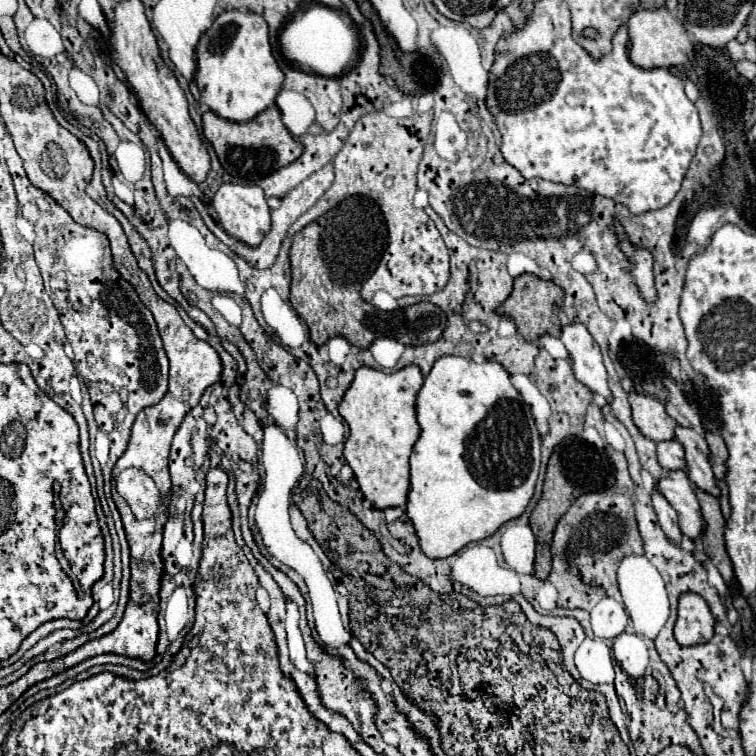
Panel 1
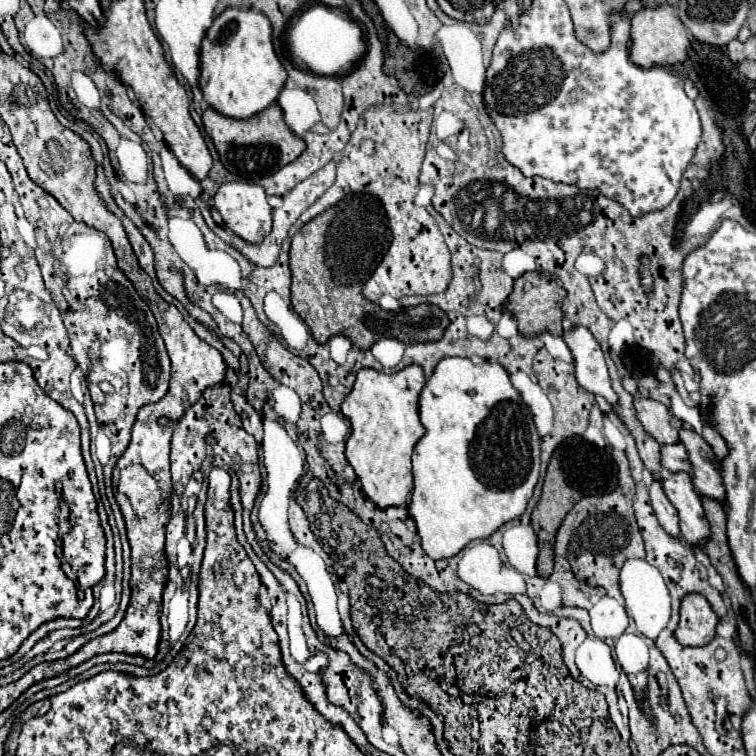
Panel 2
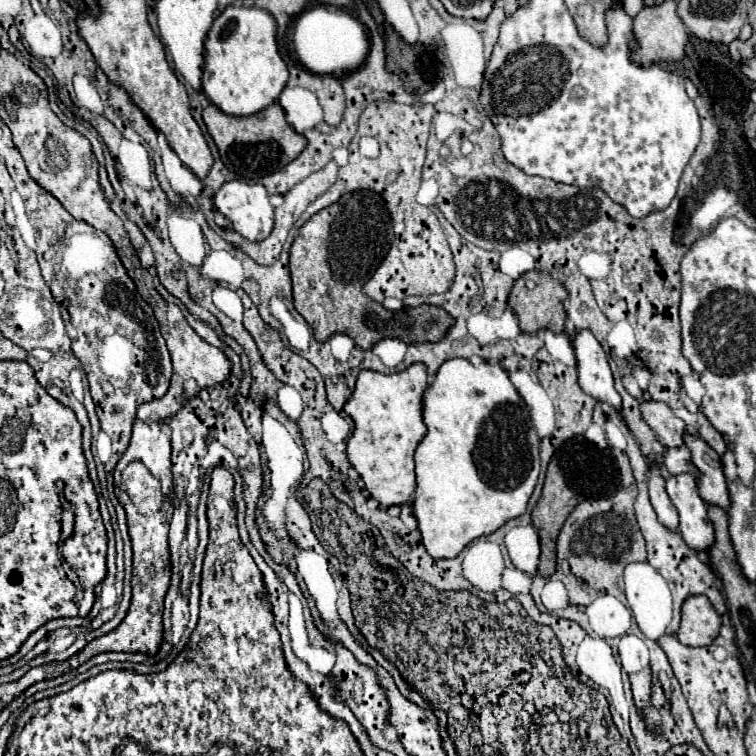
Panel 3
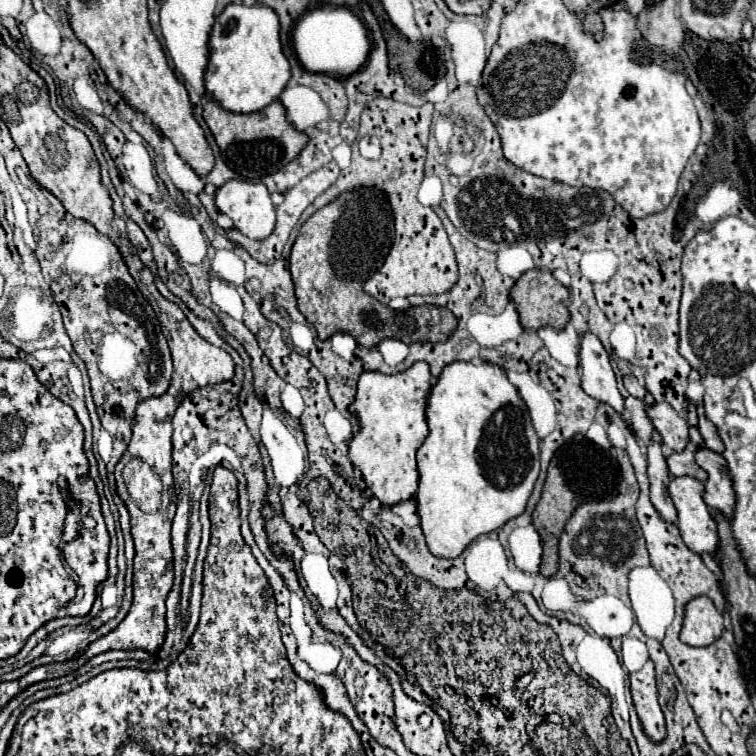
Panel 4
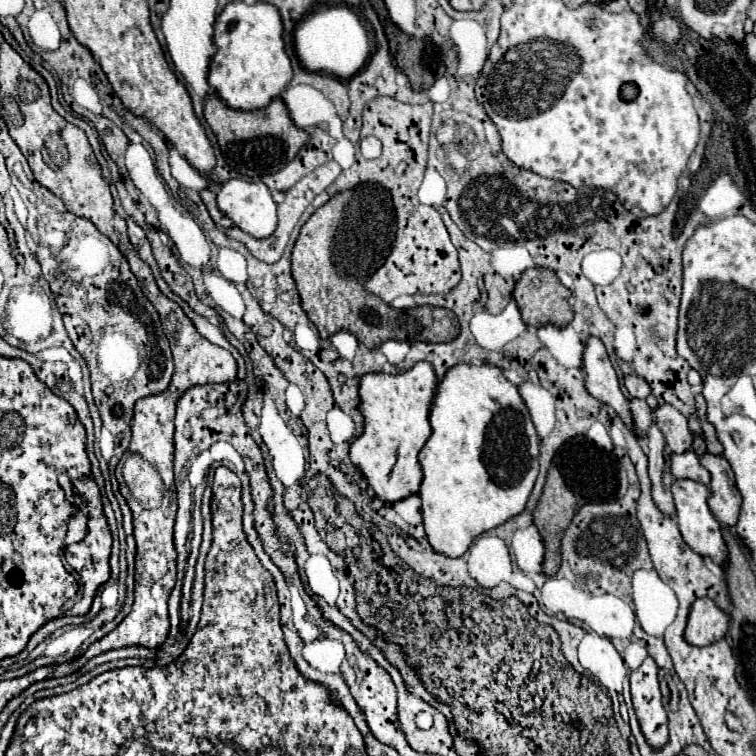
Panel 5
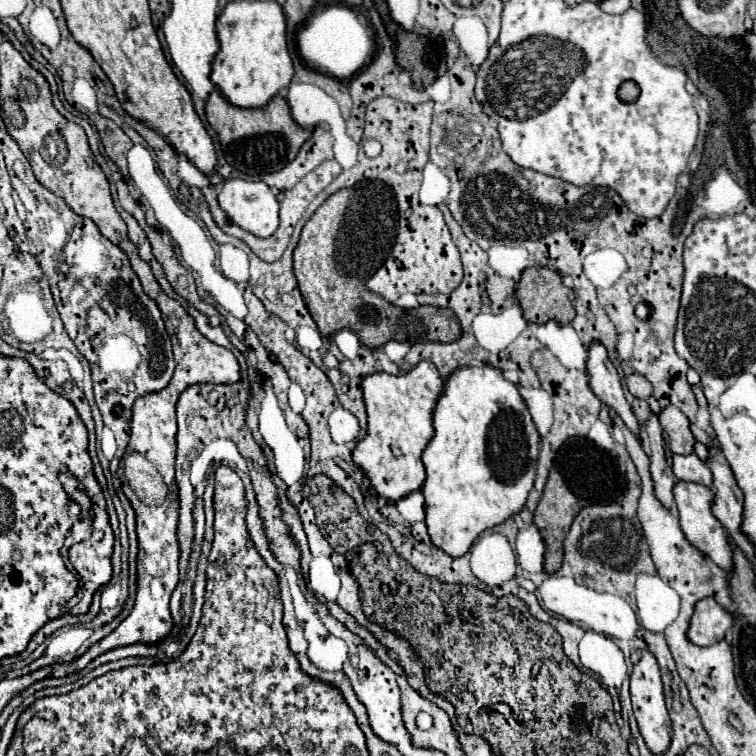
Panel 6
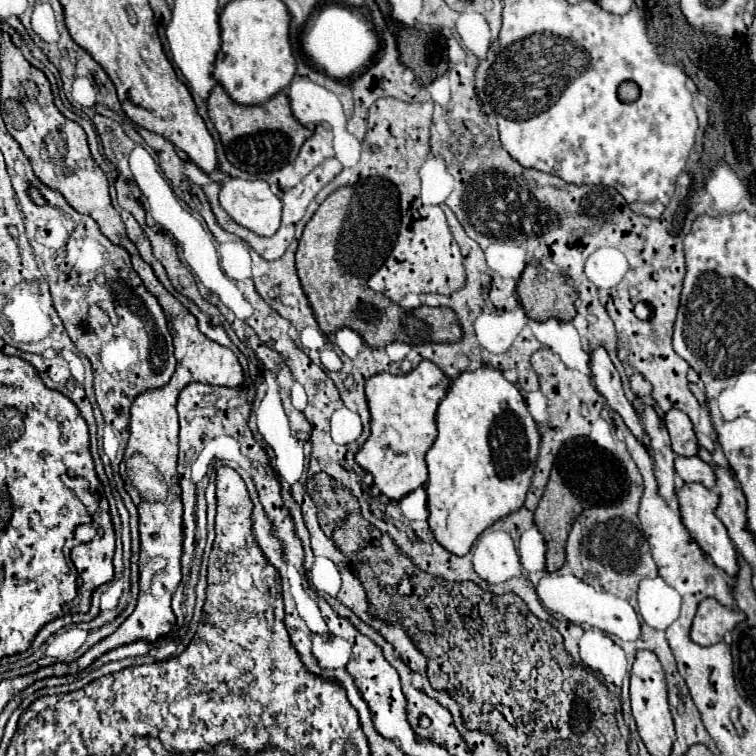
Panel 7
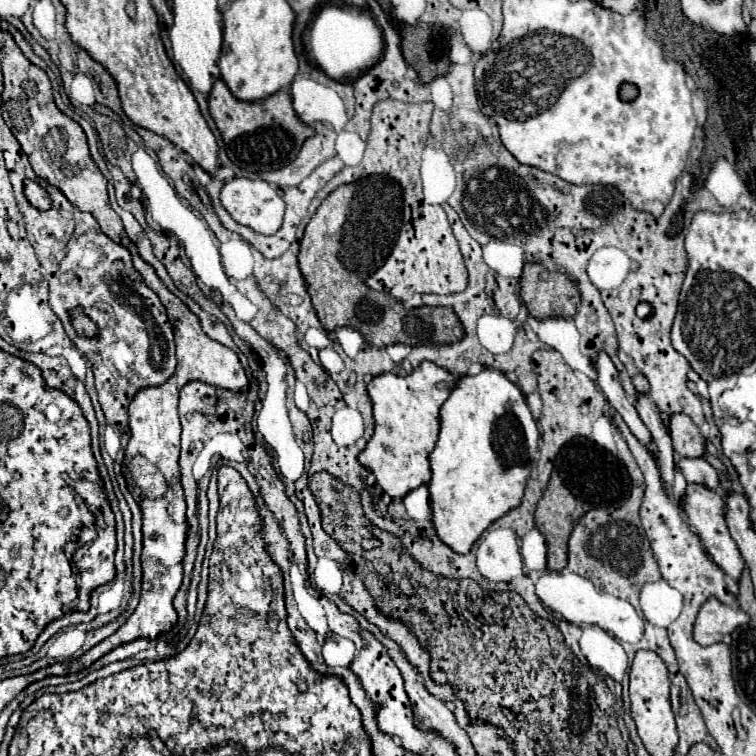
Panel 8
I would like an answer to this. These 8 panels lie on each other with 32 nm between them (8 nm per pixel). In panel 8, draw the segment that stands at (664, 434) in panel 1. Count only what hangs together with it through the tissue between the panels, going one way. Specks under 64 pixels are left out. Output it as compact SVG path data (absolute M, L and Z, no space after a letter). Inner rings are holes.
M684 414L670 416L670 436L674 450L684 458L704 458L706 438L700 428Z

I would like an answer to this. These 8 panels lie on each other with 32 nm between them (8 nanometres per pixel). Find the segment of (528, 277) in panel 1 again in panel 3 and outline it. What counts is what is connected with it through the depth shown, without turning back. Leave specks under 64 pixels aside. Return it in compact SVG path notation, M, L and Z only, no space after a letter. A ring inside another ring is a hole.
M530 270L522 274L510 292L508 304L514 308L522 332L538 332L542 328L550 328L552 332L562 332L564 322L566 322L566 310L564 310L564 300L568 298L566 288L554 280L548 272L542 270Z

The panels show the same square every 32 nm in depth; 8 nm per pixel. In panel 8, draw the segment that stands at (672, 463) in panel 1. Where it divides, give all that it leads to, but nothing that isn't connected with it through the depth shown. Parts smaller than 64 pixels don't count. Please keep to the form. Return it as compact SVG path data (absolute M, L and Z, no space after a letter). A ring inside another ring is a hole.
M680 458L678 460L680 472L686 476L688 482L702 484L706 488L720 488L720 474L716 468L712 468L706 460L700 458Z

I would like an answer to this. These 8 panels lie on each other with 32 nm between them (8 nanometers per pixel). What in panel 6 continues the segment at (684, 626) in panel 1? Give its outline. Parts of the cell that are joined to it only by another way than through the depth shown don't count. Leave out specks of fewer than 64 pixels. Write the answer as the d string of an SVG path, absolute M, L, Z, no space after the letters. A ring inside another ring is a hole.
M704 598L696 604L688 628L688 640L698 646L710 646L724 640L734 624L734 614L722 608L714 598Z

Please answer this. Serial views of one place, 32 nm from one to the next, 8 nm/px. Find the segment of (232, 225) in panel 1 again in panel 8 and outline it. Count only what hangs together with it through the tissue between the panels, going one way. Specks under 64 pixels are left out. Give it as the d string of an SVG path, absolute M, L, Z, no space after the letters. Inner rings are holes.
M236 178L232 182L226 182L222 192L220 192L220 200L224 204L224 208L230 212L230 216L238 222L244 224L260 234L276 234L282 226L282 218L284 218L284 210L286 204L282 200L282 196L266 182L266 180L250 180L250 178Z

